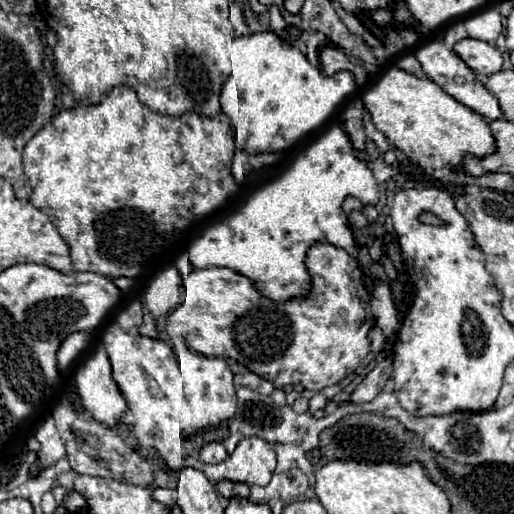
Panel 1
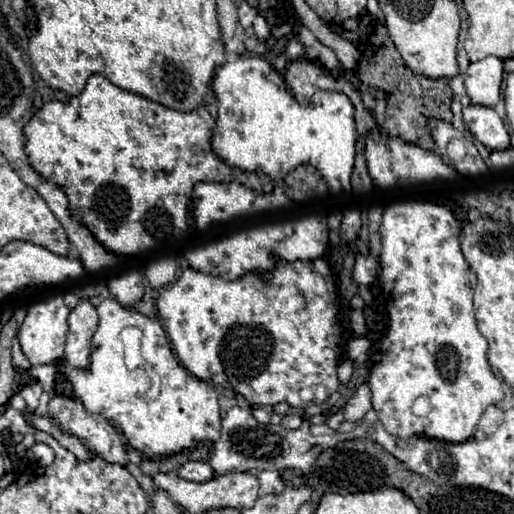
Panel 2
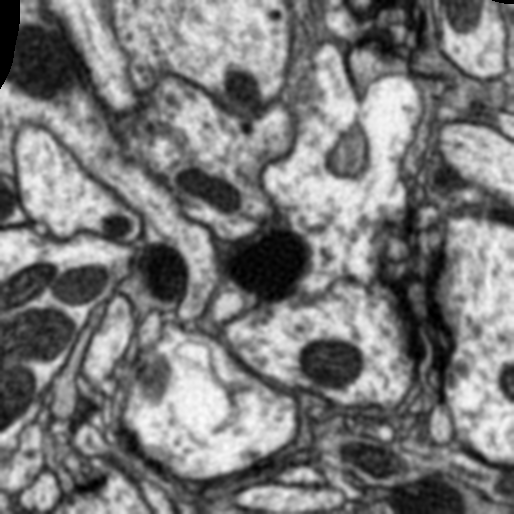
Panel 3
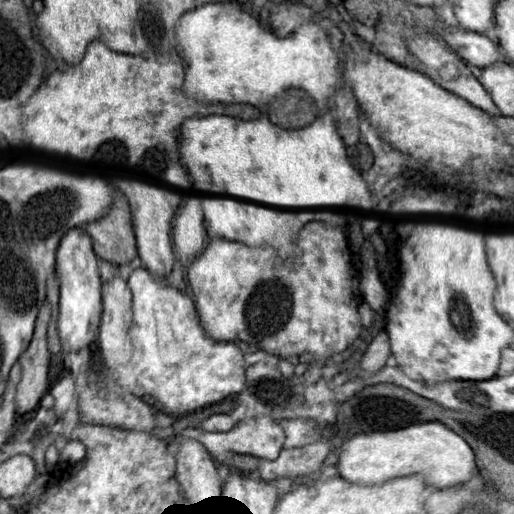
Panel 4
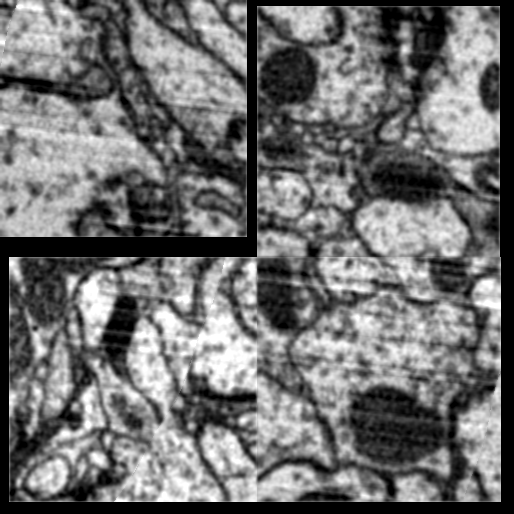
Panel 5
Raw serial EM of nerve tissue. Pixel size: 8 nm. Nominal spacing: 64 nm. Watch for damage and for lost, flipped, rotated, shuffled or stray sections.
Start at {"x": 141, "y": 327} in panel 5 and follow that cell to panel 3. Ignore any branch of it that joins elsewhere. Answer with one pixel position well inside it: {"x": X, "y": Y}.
{"x": 151, "y": 330}

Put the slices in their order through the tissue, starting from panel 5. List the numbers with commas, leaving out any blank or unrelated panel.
5, 1, 4, 2, 3

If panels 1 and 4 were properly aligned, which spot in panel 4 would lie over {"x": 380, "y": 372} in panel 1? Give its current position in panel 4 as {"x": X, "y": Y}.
{"x": 378, "y": 346}

